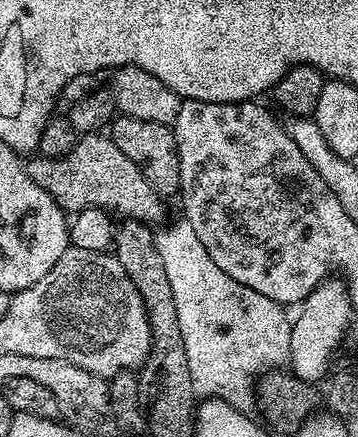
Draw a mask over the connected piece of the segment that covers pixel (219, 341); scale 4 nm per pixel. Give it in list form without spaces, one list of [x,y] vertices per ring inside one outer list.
[[[187,221],[179,222],[172,223],[169,227],[161,226],[159,228],[161,231],[157,230],[155,236],[158,257],[162,257],[162,266],[166,268],[166,277],[170,281],[170,289],[174,292],[174,309],[178,313],[178,325],[182,333],[182,345],[186,345],[186,365],[190,365],[190,381],[201,396],[226,401],[230,405],[234,405],[237,411],[251,412],[257,406],[256,390],[262,373],[283,368],[290,360],[292,319],[290,315],[284,312],[287,310],[281,304],[270,301],[270,297],[262,297],[262,293],[257,293],[255,289],[250,289],[250,285],[242,285],[242,281],[234,281],[234,277],[230,277],[230,273],[222,273],[222,269],[218,269],[218,265],[214,265],[210,253],[206,253],[206,245],[202,245],[202,241],[198,241],[198,233],[194,233],[194,229],[190,229]]]

